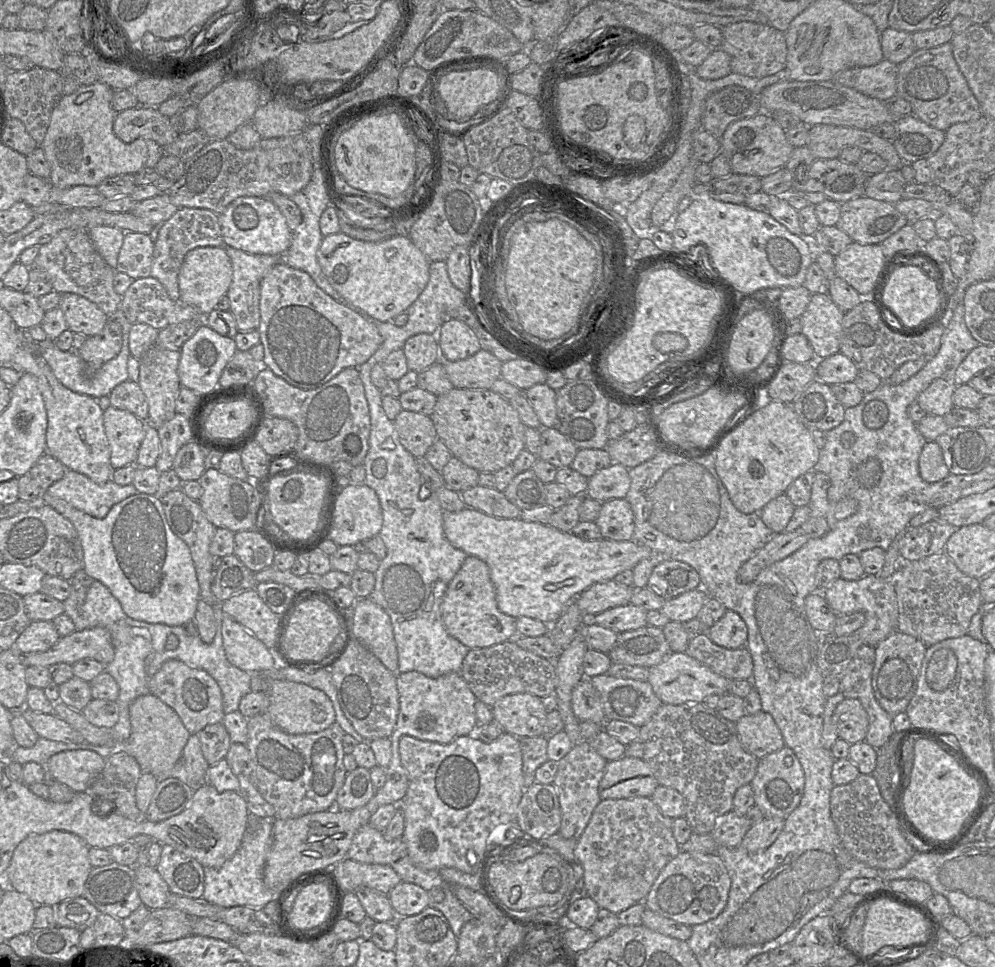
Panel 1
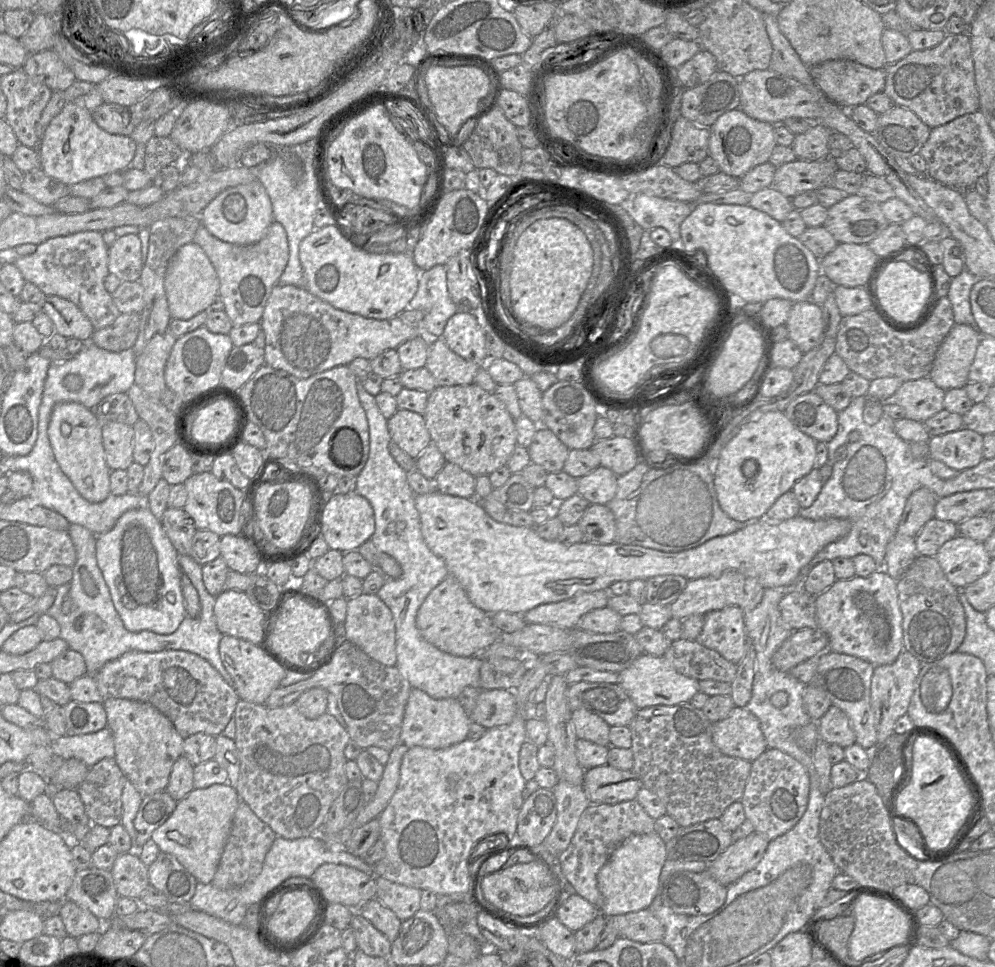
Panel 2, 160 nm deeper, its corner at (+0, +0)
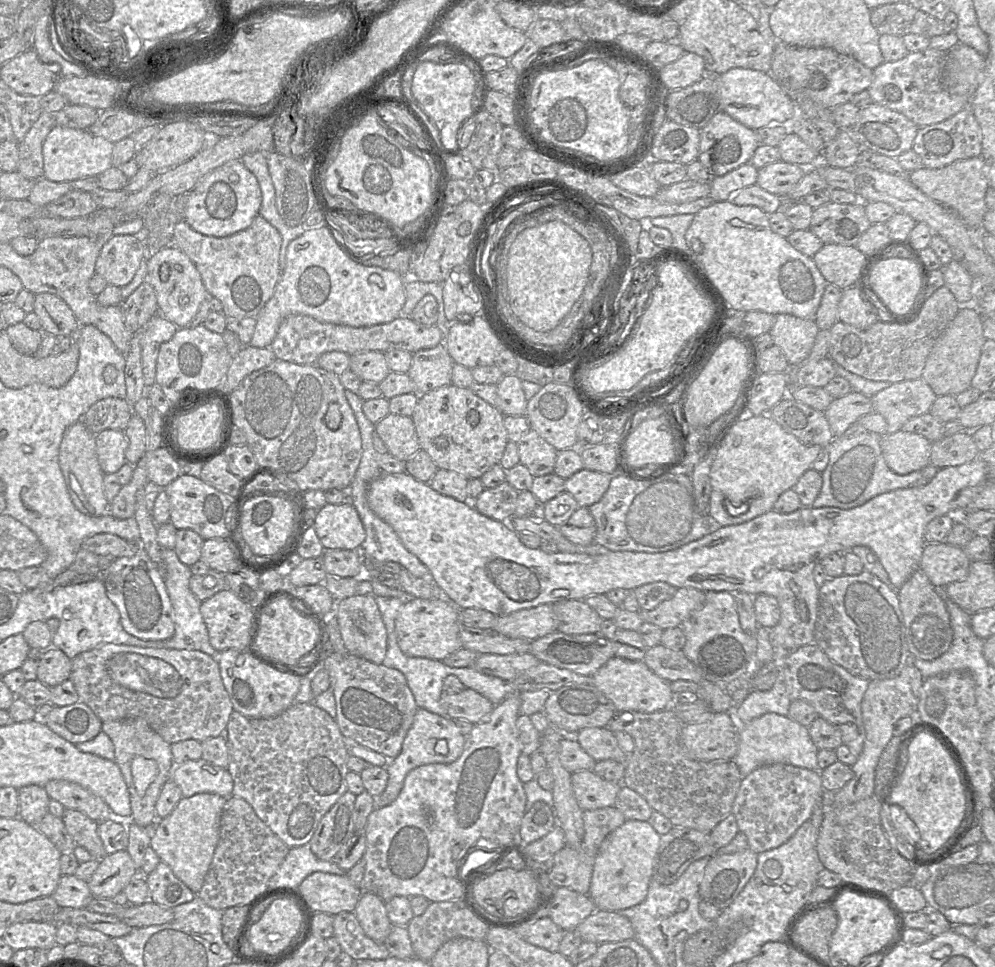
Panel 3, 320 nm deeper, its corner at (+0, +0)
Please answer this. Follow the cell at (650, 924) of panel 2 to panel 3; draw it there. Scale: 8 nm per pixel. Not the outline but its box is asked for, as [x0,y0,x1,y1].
[572,910,634,945]

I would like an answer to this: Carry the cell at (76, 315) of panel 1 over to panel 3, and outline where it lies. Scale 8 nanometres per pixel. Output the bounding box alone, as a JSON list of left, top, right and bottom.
[33,294,80,337]

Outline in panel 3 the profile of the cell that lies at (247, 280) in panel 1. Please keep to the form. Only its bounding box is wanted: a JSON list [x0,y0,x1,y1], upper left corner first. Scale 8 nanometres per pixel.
[173,215,282,319]

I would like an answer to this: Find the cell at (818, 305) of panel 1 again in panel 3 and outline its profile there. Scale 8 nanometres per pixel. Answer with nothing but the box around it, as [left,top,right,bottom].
[769,314,819,367]

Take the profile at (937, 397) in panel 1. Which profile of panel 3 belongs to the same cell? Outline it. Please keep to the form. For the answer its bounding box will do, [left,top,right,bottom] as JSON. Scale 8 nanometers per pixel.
[871,378,937,433]

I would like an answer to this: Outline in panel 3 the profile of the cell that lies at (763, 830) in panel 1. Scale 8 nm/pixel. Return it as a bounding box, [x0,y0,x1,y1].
[699,848,758,909]

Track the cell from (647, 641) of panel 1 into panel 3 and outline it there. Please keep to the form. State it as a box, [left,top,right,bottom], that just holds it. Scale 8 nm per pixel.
[530,631,613,676]

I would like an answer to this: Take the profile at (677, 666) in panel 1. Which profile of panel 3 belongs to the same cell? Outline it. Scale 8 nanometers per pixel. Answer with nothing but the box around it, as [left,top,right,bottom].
[593,657,674,713]

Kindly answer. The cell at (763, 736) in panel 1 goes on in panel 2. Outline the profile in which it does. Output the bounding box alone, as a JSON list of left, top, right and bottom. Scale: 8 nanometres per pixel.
[712,706,768,762]

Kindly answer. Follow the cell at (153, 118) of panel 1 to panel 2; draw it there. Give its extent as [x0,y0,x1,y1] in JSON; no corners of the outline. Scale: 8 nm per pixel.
[89,103,135,136]

